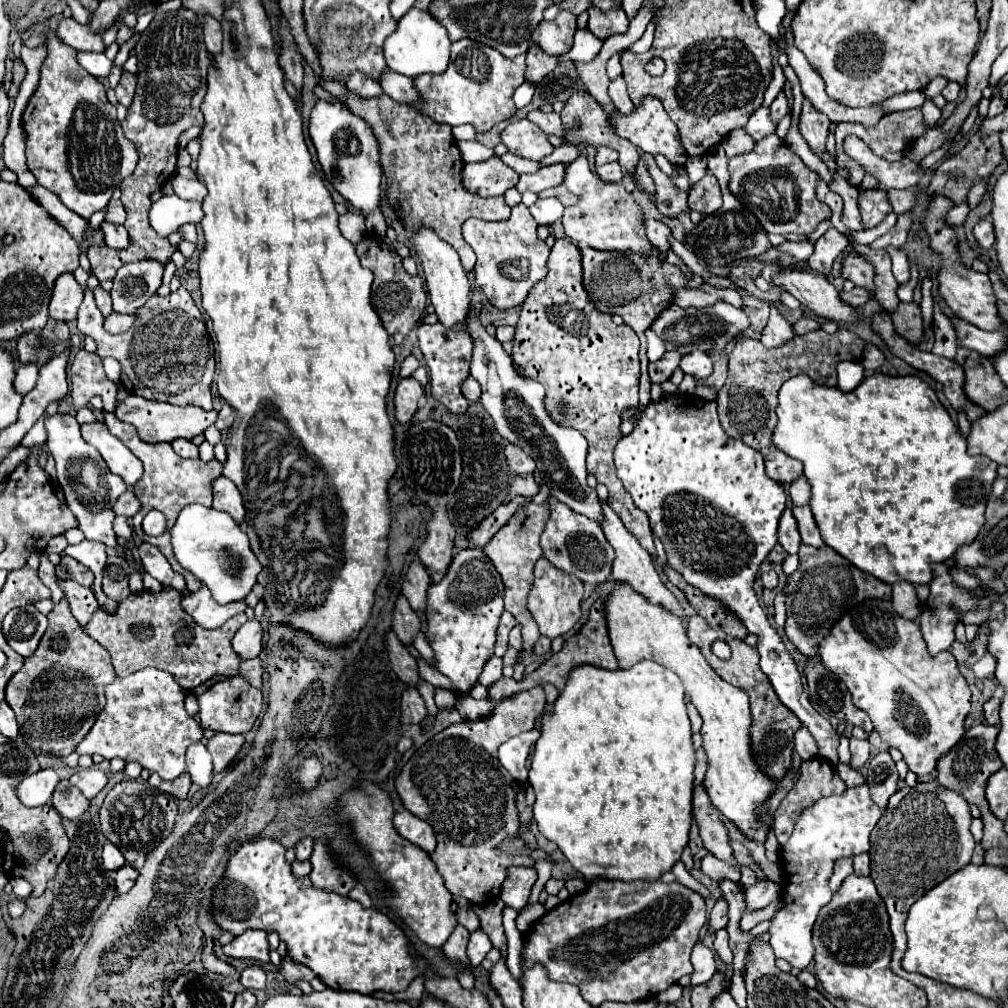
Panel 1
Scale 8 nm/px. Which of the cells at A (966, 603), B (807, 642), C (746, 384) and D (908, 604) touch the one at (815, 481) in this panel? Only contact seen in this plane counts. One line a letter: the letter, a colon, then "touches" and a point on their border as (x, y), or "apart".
A: touches (932, 571)
B: touches (857, 567)
C: touches (777, 416)
D: touches (905, 581)

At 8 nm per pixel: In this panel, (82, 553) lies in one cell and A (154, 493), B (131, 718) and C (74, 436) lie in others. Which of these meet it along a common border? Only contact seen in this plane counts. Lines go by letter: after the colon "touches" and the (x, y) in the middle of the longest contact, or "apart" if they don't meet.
A: apart
B: apart
C: touches (98, 541)

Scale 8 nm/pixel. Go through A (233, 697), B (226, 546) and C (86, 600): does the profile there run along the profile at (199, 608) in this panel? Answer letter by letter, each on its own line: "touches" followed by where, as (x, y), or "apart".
A: apart
B: touches (217, 601)
C: apart

